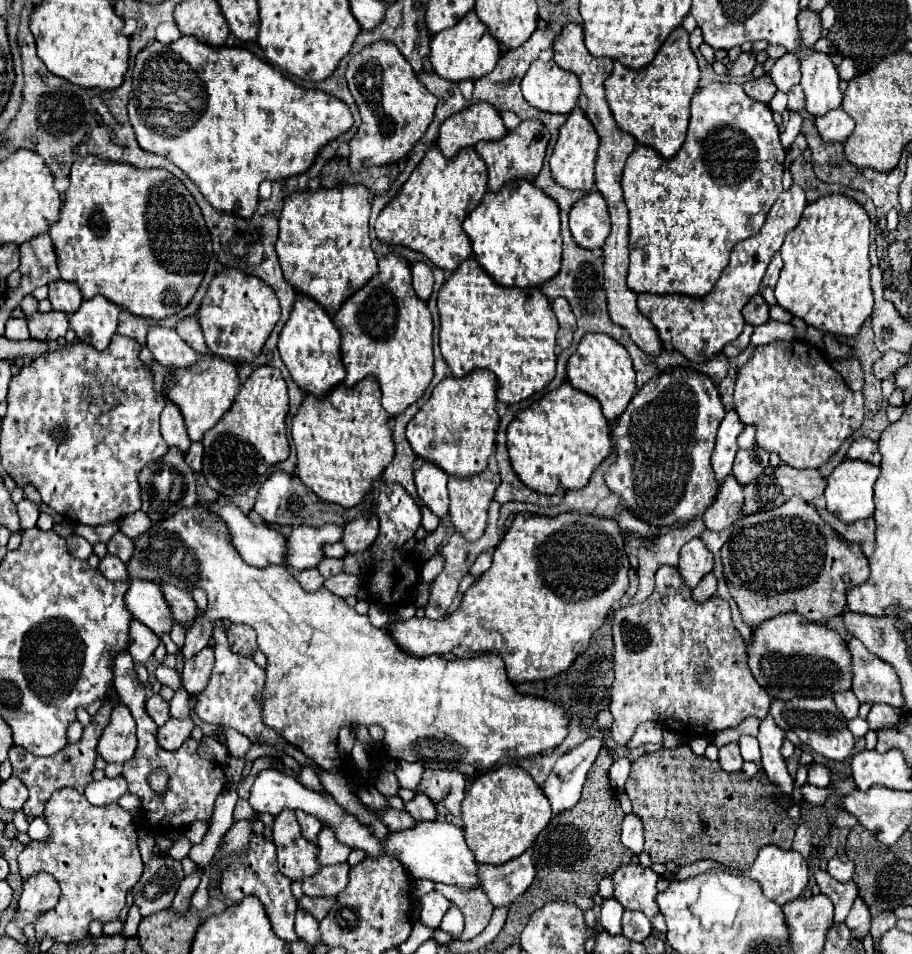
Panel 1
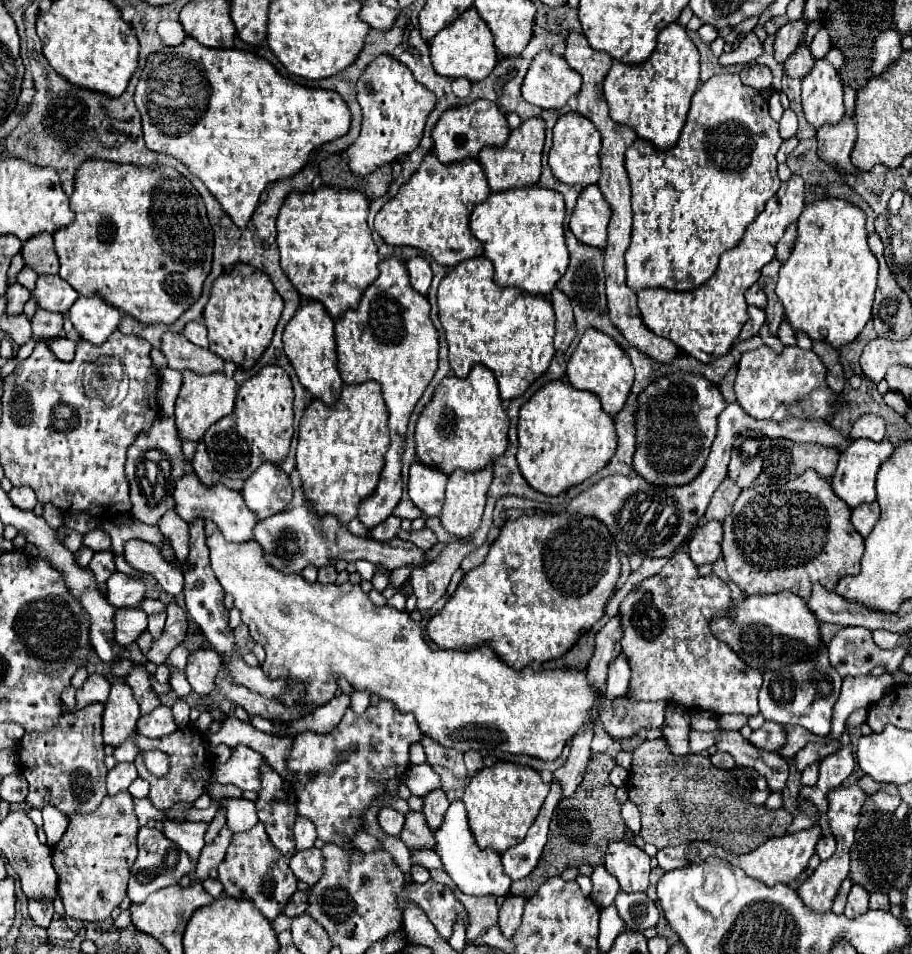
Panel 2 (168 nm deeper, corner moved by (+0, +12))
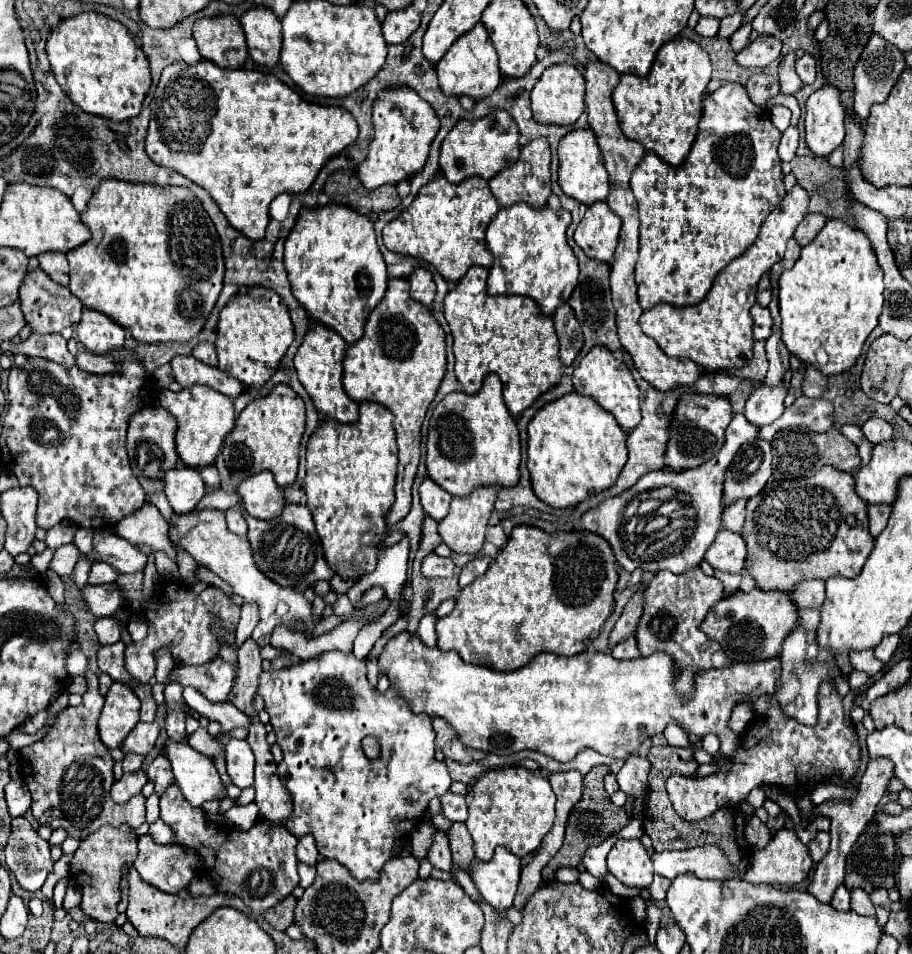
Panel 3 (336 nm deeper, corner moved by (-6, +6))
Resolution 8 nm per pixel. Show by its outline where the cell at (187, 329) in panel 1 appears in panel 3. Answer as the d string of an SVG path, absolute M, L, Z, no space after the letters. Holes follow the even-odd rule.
M201 342L195 350L193 356L209 366L217 366L217 354L215 354L215 346L211 342Z

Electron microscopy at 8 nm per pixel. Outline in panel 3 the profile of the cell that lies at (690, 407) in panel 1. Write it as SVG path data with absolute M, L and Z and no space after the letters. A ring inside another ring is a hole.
M683 394L673 422L671 422L671 440L667 446L667 466L671 470L695 468L715 456L725 442L725 428L733 418L731 402L723 396L705 396L705 394Z

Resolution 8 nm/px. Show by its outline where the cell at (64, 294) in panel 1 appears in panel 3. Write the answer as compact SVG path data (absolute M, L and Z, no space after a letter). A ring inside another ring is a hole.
M39 268L27 272L19 288L19 300L21 300L21 310L23 310L27 326L31 326L31 330L37 334L55 334L67 326L75 326L81 320L81 310L83 310L81 302L73 298L73 294L65 286L53 282Z

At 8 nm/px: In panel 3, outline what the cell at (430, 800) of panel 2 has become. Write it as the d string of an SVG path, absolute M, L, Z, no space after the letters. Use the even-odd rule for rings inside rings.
M453 822L453 828L449 832L449 842L453 852L453 866L469 872L471 862L475 860L475 850L473 850L471 834L463 822Z

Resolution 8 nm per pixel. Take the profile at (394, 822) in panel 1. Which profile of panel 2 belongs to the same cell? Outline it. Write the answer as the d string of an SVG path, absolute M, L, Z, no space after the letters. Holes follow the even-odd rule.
M423 812L405 814L405 826L403 826L399 838L411 850L415 850L415 848L431 848L433 836L431 836L431 830L429 830L429 826L425 822Z

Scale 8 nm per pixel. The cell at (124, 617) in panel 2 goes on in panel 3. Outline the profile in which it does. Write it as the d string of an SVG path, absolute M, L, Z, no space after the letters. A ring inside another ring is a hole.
M97 618L95 620L95 636L101 644L113 644L121 638L121 626L115 618Z

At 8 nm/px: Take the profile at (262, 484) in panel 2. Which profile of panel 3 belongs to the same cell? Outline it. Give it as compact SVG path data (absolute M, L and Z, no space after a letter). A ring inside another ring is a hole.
M267 472L253 474L239 482L237 494L241 496L247 512L259 520L273 520L285 506L283 490L275 484L273 474Z

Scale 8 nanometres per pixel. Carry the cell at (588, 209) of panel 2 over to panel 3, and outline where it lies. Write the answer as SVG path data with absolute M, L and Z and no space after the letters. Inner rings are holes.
M595 202L575 230L577 246L593 260L611 264L621 230L621 218L611 212L607 202Z

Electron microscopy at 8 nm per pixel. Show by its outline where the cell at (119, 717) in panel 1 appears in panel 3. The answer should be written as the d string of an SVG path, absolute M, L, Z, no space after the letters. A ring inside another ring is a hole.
M113 682L99 718L99 738L107 748L119 748L129 730L139 722L139 698L123 684Z

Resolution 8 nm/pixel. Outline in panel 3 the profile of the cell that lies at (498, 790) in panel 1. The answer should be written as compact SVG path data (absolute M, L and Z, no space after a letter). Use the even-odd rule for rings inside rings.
M523 766L499 768L485 772L471 788L469 818L465 820L479 860L489 862L497 846L505 846L515 856L523 858L533 854L541 838L551 830L555 820L555 794L547 776L541 770L527 770Z

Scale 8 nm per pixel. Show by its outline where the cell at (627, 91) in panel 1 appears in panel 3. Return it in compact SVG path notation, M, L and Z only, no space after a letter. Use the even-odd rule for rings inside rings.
M677 38L661 46L661 50L655 56L655 62L645 78L637 78L635 74L621 74L621 80L617 88L613 90L613 104L619 116L619 124L623 134L629 140L637 140L645 146L645 150L657 154L663 162L669 162L671 166L681 166L685 158L689 156L689 150L693 146L695 134L697 134L697 124L701 118L701 102L705 96L705 88L711 80L711 62L705 50L697 46L695 42L687 38Z

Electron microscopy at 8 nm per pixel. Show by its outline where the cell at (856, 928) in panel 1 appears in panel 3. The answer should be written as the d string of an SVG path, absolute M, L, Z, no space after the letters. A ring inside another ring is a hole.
M851 890L851 910L861 916L873 916L875 908L865 890Z

